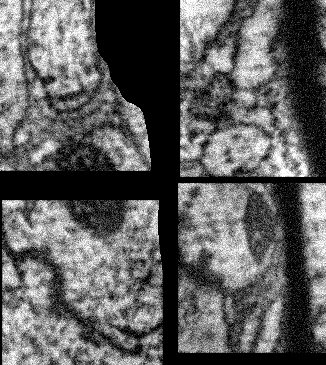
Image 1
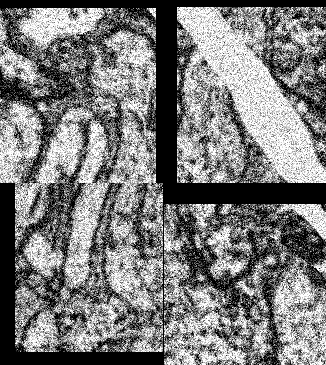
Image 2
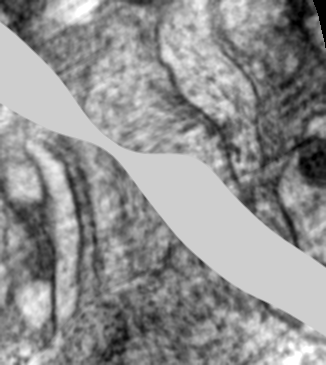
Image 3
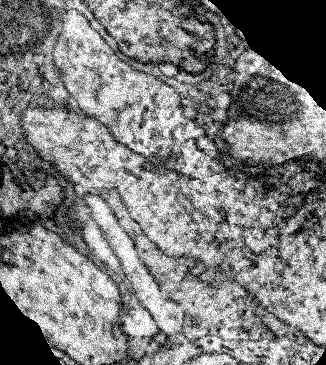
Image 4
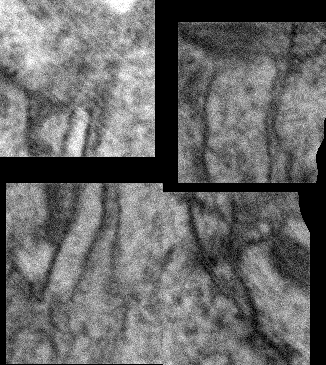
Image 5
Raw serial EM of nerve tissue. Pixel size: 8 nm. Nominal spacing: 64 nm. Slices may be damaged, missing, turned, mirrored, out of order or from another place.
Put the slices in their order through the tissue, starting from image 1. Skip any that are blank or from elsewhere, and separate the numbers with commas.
1, 4, 5, 3, 2

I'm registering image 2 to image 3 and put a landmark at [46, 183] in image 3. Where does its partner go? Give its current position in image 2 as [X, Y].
[79, 179]

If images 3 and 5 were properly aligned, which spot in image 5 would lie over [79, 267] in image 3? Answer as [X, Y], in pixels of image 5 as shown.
[93, 249]

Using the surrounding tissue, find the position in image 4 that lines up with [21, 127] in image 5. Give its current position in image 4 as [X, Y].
[47, 239]

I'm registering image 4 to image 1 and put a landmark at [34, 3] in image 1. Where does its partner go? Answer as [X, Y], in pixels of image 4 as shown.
[103, 20]

